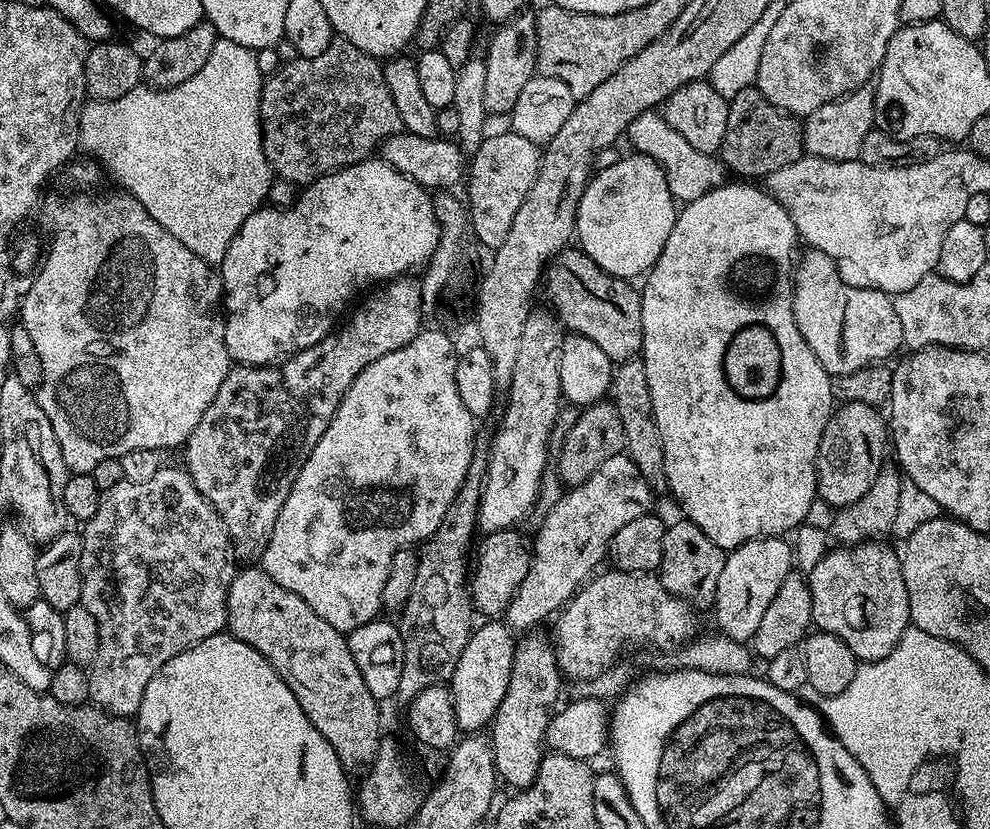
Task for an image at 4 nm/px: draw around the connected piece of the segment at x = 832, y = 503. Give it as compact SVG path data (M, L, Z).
M862 402L840 404L826 422L826 430L822 430L816 455L816 494L832 510L858 502L885 467L884 451L890 448L890 428L880 412L879 407Z

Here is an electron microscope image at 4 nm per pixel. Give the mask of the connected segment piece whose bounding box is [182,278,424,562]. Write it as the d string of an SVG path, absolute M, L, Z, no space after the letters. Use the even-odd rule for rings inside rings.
M412 278L389 280L379 290L373 291L373 296L353 314L349 324L341 323L326 338L289 359L283 365L284 376L276 366L236 364L229 368L226 382L222 382L218 394L214 394L214 402L210 402L206 414L202 414L202 422L194 426L190 438L182 446L182 464L188 477L220 515L241 561L256 562L263 557L270 534L274 534L274 522L278 522L282 502L286 502L306 458L314 446L318 446L318 438L326 434L326 426L330 426L354 378L358 378L370 362L378 362L382 354L406 346L421 332L420 312L424 304L420 284L408 279Z

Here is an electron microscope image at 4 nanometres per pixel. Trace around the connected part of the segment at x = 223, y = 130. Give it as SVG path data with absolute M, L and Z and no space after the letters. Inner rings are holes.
M217 39L214 50L210 50L210 58L206 58L206 66L189 75L186 82L182 82L173 88L149 88L147 86L137 86L130 90L130 94L122 94L122 98L113 100L92 100L85 103L80 110L80 148L88 151L93 161L102 166L105 173L108 172L117 180L119 187L125 192L129 192L142 206L146 206L146 214L158 222L165 230L170 230L186 250L198 254L202 262L213 266L219 266L226 258L226 250L230 250L230 242L234 234L250 218L250 214L256 211L267 201L268 191L274 179L274 173L270 162L264 153L264 139L260 129L260 95L264 89L265 77L260 76L260 64L256 61L257 53L246 46L238 46L229 40Z

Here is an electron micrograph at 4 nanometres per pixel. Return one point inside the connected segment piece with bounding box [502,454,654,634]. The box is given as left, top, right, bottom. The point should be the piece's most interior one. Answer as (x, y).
(573, 539)

